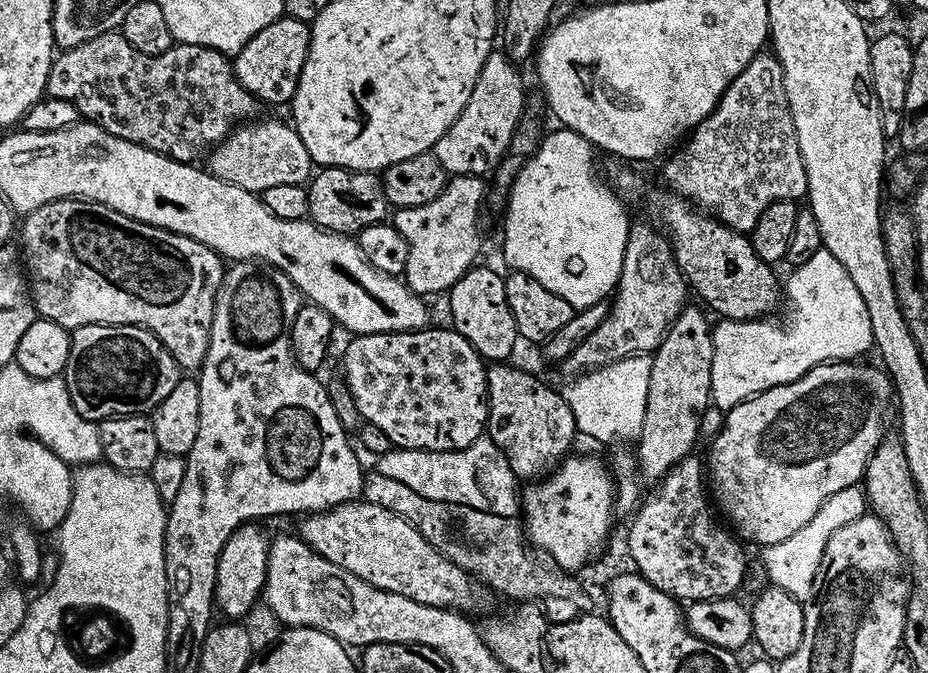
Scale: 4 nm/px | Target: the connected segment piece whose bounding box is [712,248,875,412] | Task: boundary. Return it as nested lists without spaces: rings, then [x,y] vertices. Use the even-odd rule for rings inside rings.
[[[821,248],[804,264],[805,282],[800,286],[798,300],[784,326],[774,329],[766,338],[761,337],[759,346],[737,366],[727,361],[713,382],[712,398],[722,412],[732,411],[750,399],[793,384],[824,364],[853,361],[873,347],[869,307],[841,260]],[[844,284],[848,284],[848,288],[844,288]]]

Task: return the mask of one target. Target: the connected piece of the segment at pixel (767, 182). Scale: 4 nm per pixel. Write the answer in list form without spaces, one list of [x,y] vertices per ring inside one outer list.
[[[775,54],[756,56],[754,62],[750,62],[750,66],[746,66],[744,73],[728,87],[726,94],[721,98],[720,105],[715,108],[714,113],[716,113],[715,119],[712,119],[711,123],[704,127],[703,131],[700,132],[700,136],[696,136],[696,144],[692,144],[692,156],[688,156],[688,184],[695,184],[697,195],[700,195],[699,207],[705,213],[719,220],[725,228],[748,236],[758,226],[758,218],[762,218],[764,211],[775,200],[790,199],[800,202],[809,195],[808,175],[804,169],[800,147],[796,141],[796,127],[794,126],[792,111],[788,105],[788,95],[784,89],[784,67],[780,64],[779,56]]]

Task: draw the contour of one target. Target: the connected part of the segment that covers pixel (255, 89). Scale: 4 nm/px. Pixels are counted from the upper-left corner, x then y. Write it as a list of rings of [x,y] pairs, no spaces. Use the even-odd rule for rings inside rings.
[[[283,18],[249,42],[234,60],[238,83],[257,101],[287,105],[294,98],[302,70],[308,61],[312,30],[307,23]]]

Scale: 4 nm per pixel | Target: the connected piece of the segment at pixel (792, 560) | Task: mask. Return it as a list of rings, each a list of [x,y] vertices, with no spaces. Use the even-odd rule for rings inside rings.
[[[858,486],[851,487],[850,490],[844,490],[828,500],[819,514],[815,515],[806,526],[802,526],[802,530],[798,530],[798,534],[794,534],[794,538],[782,542],[778,546],[761,549],[760,555],[762,555],[764,568],[772,575],[771,583],[777,588],[786,590],[798,601],[808,600],[814,582],[818,578],[818,570],[822,566],[822,558],[826,554],[826,546],[830,546],[830,538],[842,526],[860,520],[867,510],[865,491]]]

